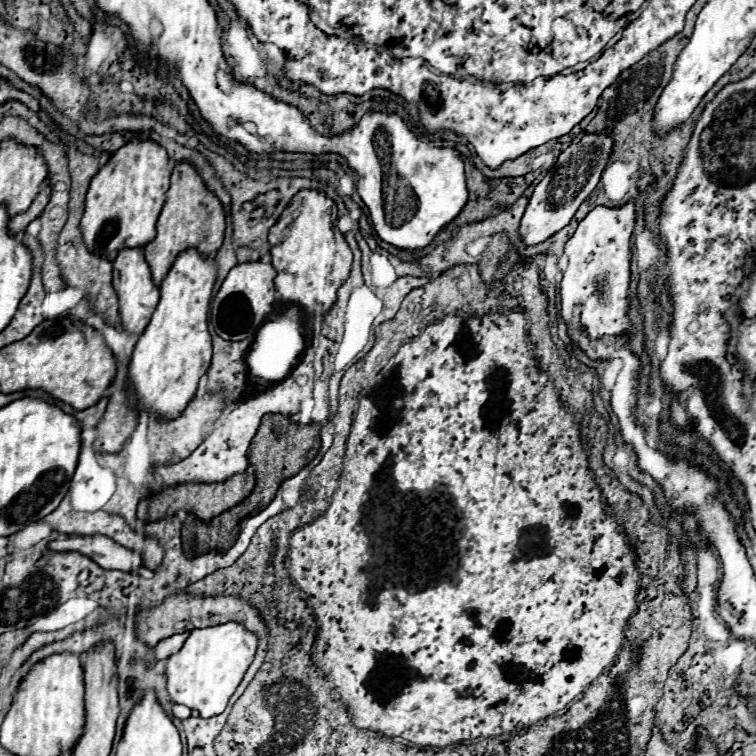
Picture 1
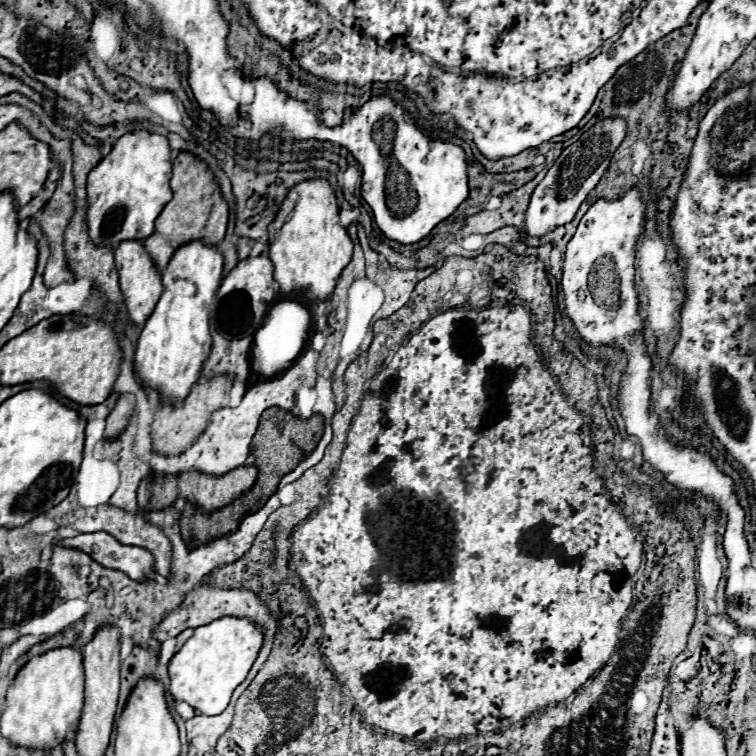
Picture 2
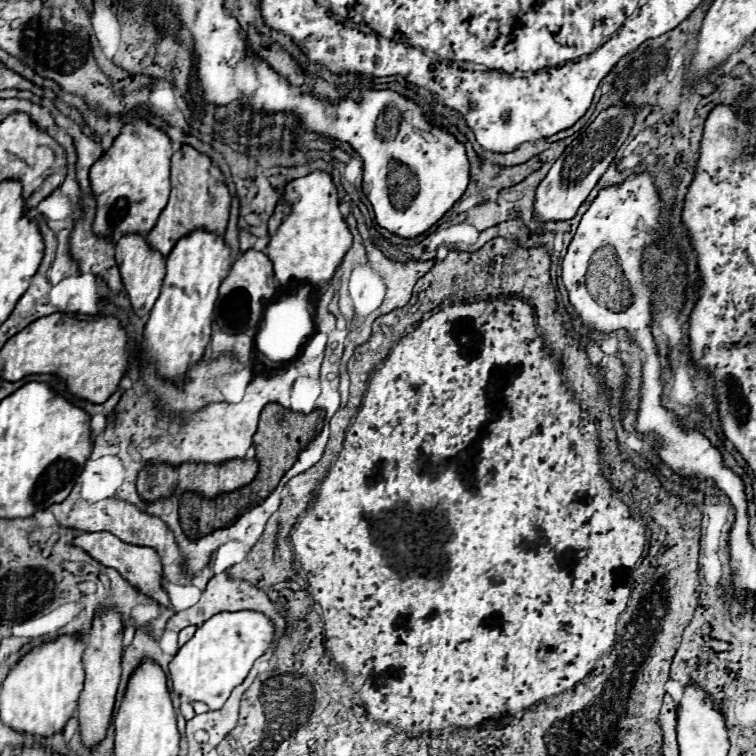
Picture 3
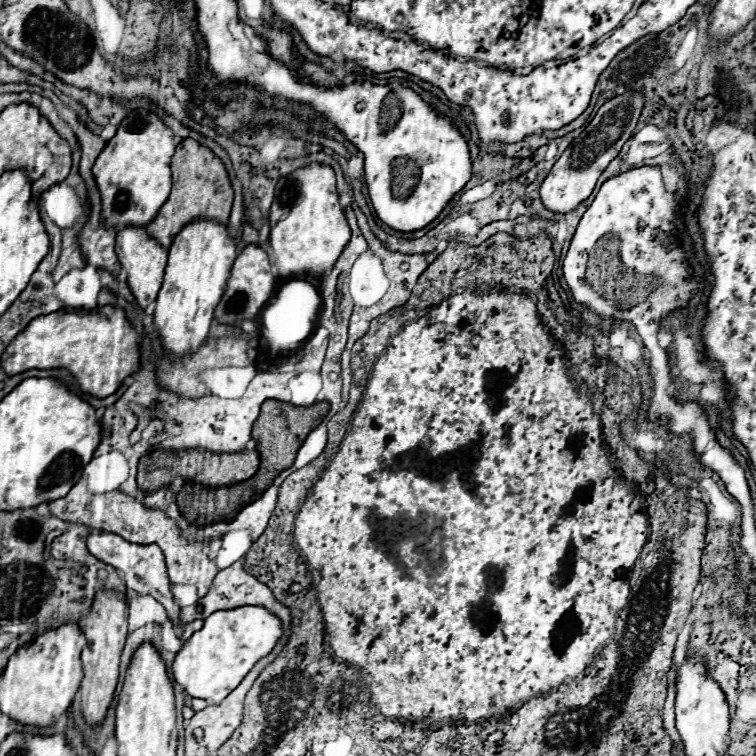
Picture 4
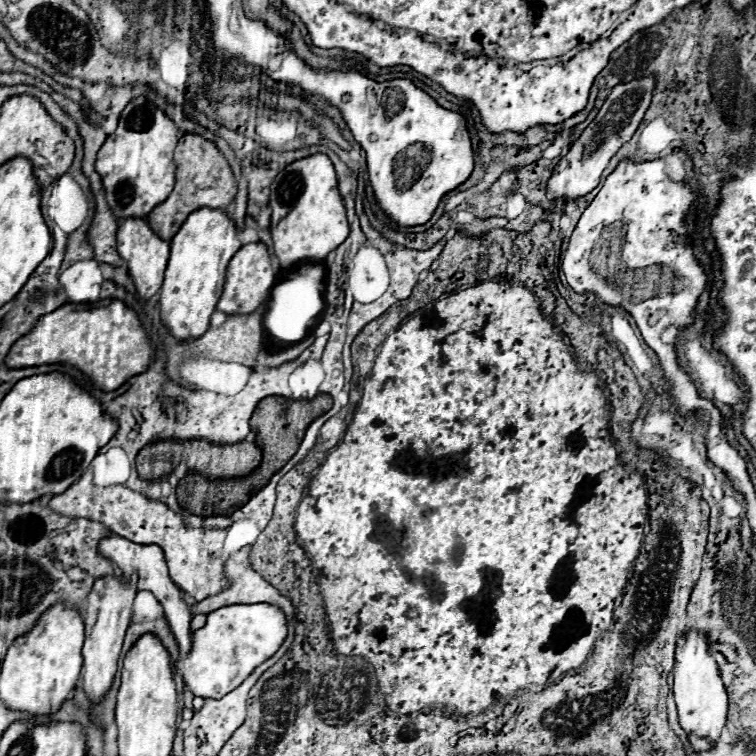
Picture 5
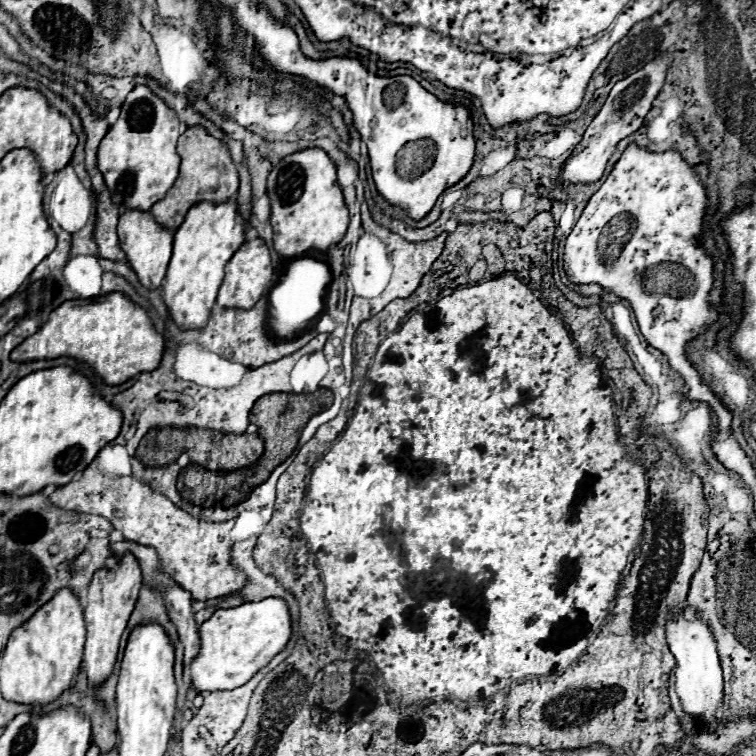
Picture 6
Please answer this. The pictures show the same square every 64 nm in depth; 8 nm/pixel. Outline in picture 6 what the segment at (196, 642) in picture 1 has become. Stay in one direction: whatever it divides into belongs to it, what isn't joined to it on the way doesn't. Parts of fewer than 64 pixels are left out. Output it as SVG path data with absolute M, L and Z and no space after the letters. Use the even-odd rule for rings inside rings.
M280 598L244 602L234 608L218 608L200 626L200 652L190 664L186 664L192 688L196 692L216 692L246 684L286 646L290 634L290 612L286 602Z

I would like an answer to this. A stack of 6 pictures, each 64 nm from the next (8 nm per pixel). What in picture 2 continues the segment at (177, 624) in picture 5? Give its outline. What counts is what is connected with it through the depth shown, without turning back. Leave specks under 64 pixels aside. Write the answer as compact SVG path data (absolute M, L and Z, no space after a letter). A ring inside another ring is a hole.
M106 532L80 534L74 538L64 538L56 542L64 548L76 548L92 556L104 568L126 572L132 580L146 580L148 572L154 570L152 554L138 546L124 546Z

